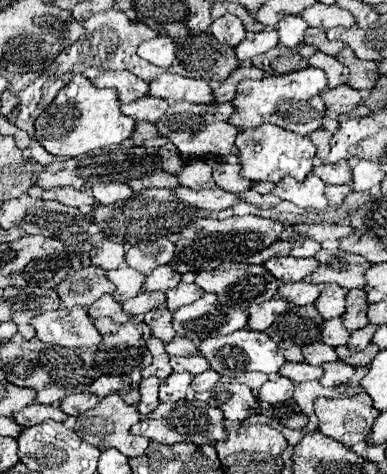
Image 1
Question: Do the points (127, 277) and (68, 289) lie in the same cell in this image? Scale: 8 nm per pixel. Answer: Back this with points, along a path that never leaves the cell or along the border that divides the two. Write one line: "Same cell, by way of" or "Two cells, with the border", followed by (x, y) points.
Two cells, with the border (106, 271), (106, 279), (109, 279), (110, 283), (114, 284), (113, 295)

